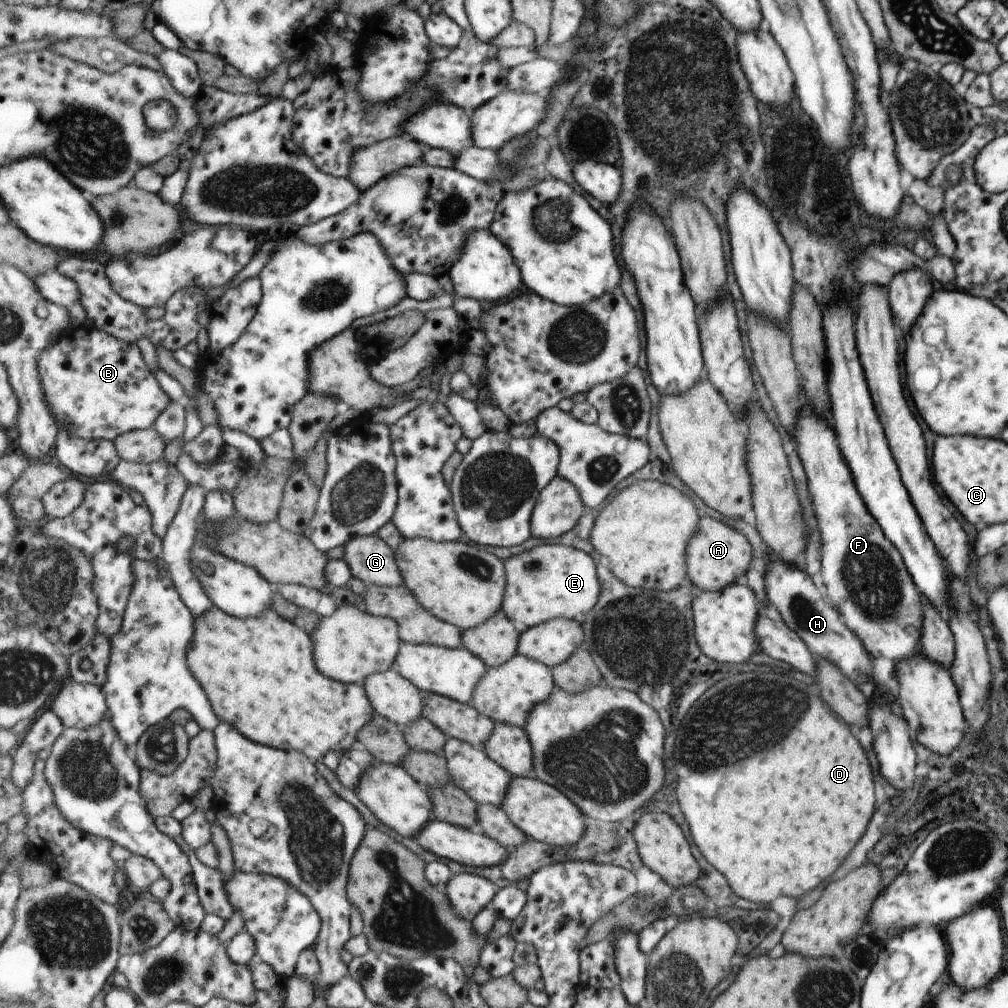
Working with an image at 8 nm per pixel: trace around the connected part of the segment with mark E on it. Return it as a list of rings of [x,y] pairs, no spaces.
[[[543,544],[504,561],[507,588],[502,610],[519,633],[557,618],[580,619],[593,611],[601,598],[600,573],[586,550]]]

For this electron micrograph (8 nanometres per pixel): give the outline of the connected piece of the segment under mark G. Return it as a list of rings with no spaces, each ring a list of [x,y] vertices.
[[[378,535],[357,536],[349,540],[344,546],[343,559],[347,560],[353,577],[366,585],[389,588],[405,585],[396,550]]]

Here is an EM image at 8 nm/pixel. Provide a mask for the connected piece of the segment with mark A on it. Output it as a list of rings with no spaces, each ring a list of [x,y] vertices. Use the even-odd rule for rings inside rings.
[[[706,515],[701,516],[701,528],[697,528],[685,552],[685,556],[689,556],[689,580],[705,592],[721,592],[723,588],[733,584],[735,576],[738,578],[743,572],[747,572],[753,554],[747,537]]]

